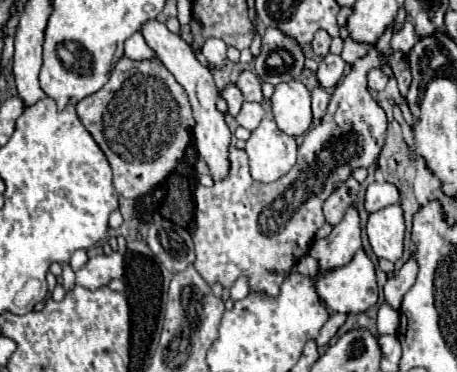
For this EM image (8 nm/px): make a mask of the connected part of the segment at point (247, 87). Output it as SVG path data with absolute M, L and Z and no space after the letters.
M242 71L238 75L236 85L242 91L242 95L244 95L246 101L258 101L258 103L264 101L262 91L260 91L260 81L258 81L258 77L252 71Z

